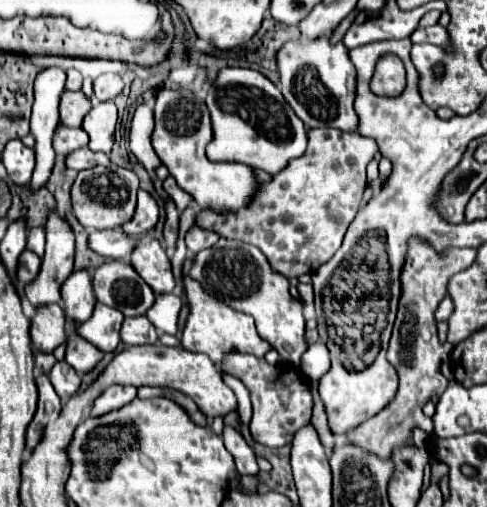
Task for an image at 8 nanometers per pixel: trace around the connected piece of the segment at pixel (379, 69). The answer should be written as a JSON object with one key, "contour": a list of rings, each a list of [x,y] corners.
{"contour":[[[385,54],[381,62],[377,62],[373,78],[371,78],[371,92],[379,96],[397,96],[405,88],[405,68],[393,54]]]}

